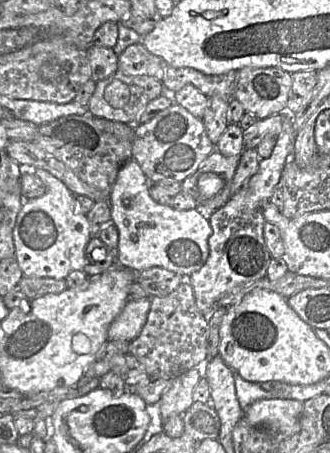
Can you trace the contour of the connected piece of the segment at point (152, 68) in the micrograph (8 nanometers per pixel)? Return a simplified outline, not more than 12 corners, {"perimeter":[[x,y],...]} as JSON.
{"perimeter":[[141,43],[120,55],[118,70],[162,81],[167,63]]}

